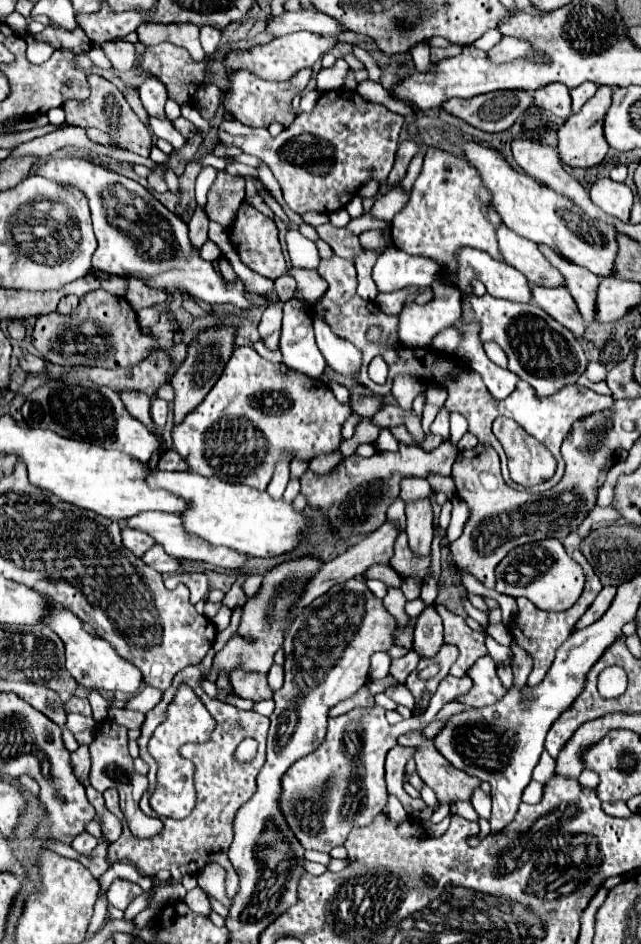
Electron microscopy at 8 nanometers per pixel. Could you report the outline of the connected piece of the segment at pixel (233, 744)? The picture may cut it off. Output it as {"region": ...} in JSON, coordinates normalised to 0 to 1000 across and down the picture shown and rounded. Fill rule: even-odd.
{"region":[[[376,645],[363,647],[360,662],[351,668],[342,668],[339,671],[335,683],[329,685],[326,694],[317,698],[314,709],[295,707],[295,709],[285,709],[285,711],[273,715],[270,726],[257,732],[254,743],[239,753],[229,755],[226,766],[220,770],[220,781],[214,785],[217,787],[217,793],[220,793],[220,804],[226,804],[226,808],[232,808],[232,813],[236,813],[229,820],[232,832],[240,832],[240,836],[243,836],[246,810],[242,804],[229,798],[232,781],[239,779],[239,774],[248,768],[248,764],[257,764],[257,751],[261,751],[264,743],[270,743],[270,734],[276,734],[276,730],[282,728],[282,724],[289,724],[289,726],[295,726],[295,728],[301,728],[307,732],[307,736],[317,740],[317,745],[323,747],[326,755],[339,764],[339,768],[332,772],[332,781],[323,787],[301,787],[301,789],[285,789],[282,791],[282,802],[295,804],[304,810],[301,825],[304,825],[304,838],[307,838],[307,853],[282,870],[276,870],[276,868],[251,868],[254,870],[254,880],[248,885],[242,885],[242,887],[232,887],[232,889],[214,889],[214,887],[207,887],[198,872],[190,871],[192,879],[186,891],[179,891],[179,893],[170,895],[170,906],[176,910],[179,908],[183,910],[198,908],[198,910],[204,910],[211,916],[217,916],[232,927],[242,927],[251,921],[264,921],[273,933],[279,933],[292,925],[310,925],[323,914],[339,912],[342,916],[348,916],[354,921],[354,933],[351,933],[351,938],[354,938],[354,950],[363,950],[370,946],[370,940],[373,940],[370,938],[373,935],[373,929],[363,923],[357,910],[354,910],[354,899],[357,899],[357,895],[360,895],[365,887],[363,868],[367,861],[370,861],[370,853],[379,853],[392,844],[392,840],[398,840],[398,823],[401,823],[404,815],[413,808],[413,783],[417,783],[420,762],[410,760],[410,757],[401,757],[395,753],[373,753],[363,747],[354,747],[354,745],[345,745],[339,740],[323,738],[320,732],[310,728],[310,721],[320,719],[314,711],[329,707],[332,694],[342,688],[348,688],[348,683],[354,681],[354,677],[370,668],[373,656],[376,656]],[[382,781],[395,781],[404,787],[404,793],[401,793],[401,802],[398,804],[392,804],[388,808],[373,808],[367,804],[367,793],[370,793],[370,789]]]}

